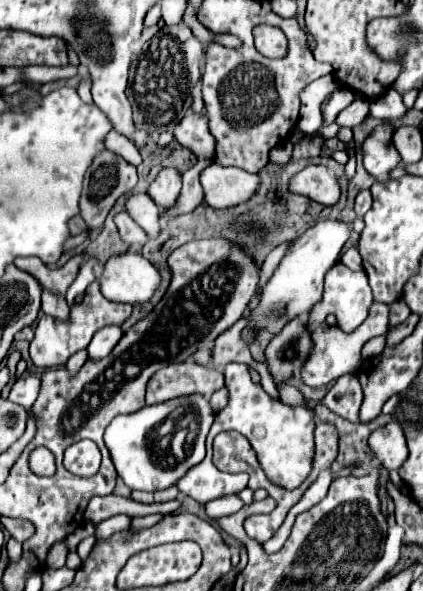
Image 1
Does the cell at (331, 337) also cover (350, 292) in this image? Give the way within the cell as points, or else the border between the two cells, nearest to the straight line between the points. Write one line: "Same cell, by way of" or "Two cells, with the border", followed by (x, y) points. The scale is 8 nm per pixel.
Two cells, with the border (337, 327), (341, 328), (344, 332), (347, 333), (357, 330), (358, 326), (360, 326), (360, 324), (363, 324), (364, 320), (368, 317), (373, 302)

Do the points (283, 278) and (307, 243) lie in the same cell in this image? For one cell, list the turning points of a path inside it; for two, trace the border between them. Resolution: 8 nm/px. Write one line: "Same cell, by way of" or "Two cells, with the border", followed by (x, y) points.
Same cell, by way of (303, 264)

